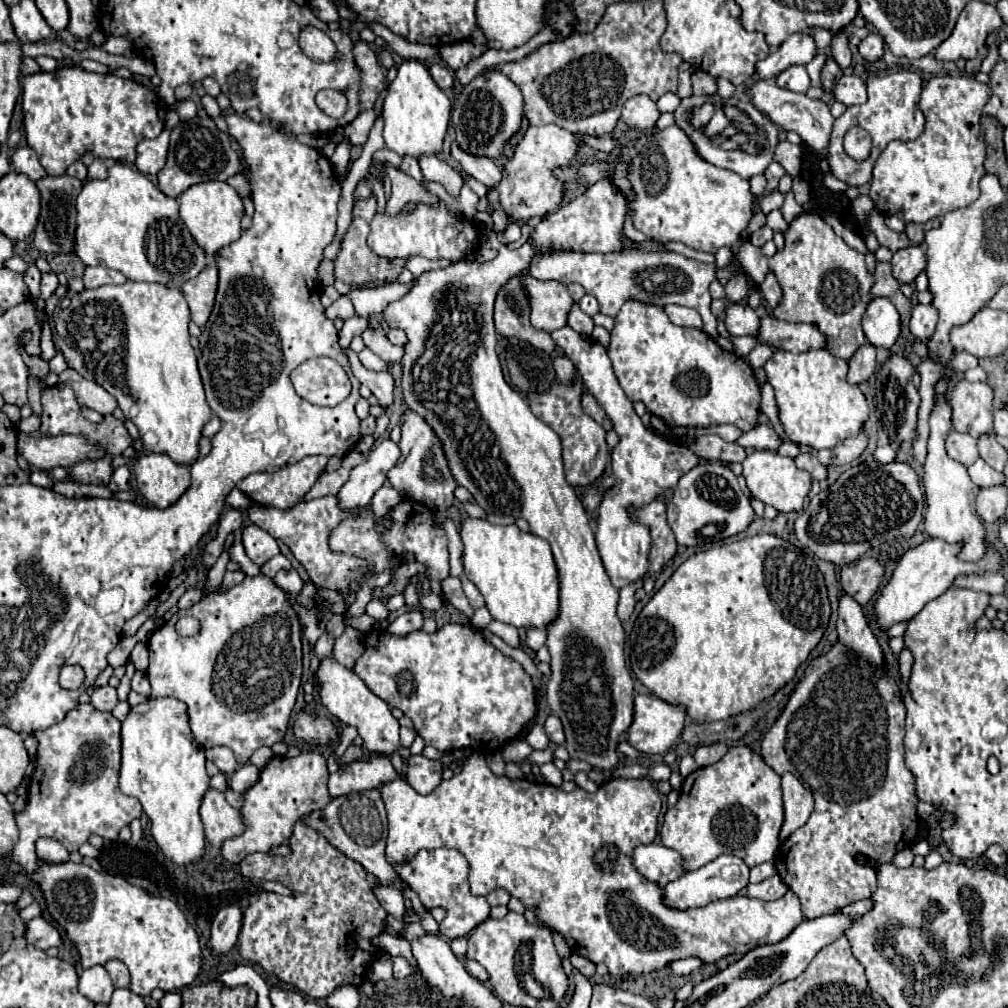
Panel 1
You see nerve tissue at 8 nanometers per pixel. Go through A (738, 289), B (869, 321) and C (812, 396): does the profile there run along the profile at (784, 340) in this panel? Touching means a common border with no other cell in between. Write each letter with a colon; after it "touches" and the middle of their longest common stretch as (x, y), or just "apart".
A: apart
B: apart
C: touches (800, 352)

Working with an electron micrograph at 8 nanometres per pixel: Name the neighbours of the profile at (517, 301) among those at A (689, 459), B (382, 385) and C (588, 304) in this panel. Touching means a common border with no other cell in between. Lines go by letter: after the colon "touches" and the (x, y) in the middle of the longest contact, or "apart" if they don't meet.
A: touches (553, 340)
B: apart
C: apart

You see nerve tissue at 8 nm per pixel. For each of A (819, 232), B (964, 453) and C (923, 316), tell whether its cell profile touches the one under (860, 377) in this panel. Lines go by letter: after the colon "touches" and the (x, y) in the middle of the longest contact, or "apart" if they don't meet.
A: touches (856, 350)
B: apart
C: apart

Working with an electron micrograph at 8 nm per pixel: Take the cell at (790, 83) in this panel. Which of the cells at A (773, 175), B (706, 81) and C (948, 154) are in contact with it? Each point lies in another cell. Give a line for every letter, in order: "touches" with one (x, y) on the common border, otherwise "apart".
A: apart
B: apart
C: apart

